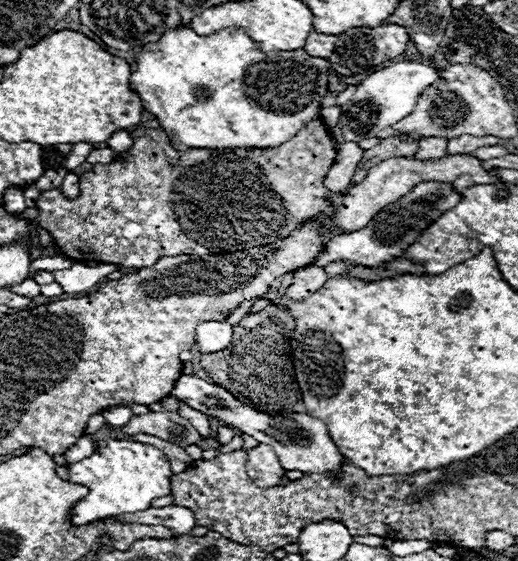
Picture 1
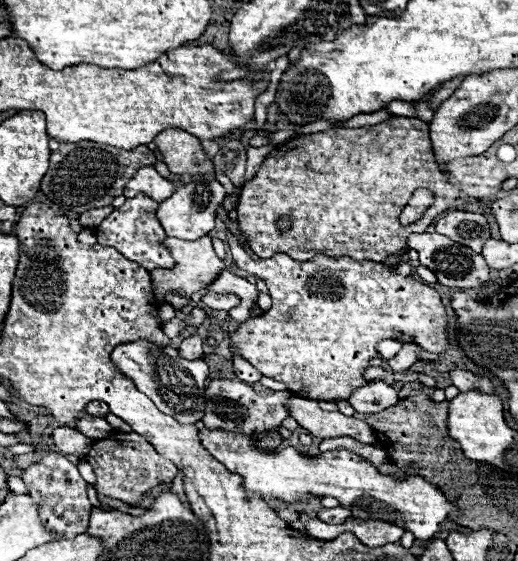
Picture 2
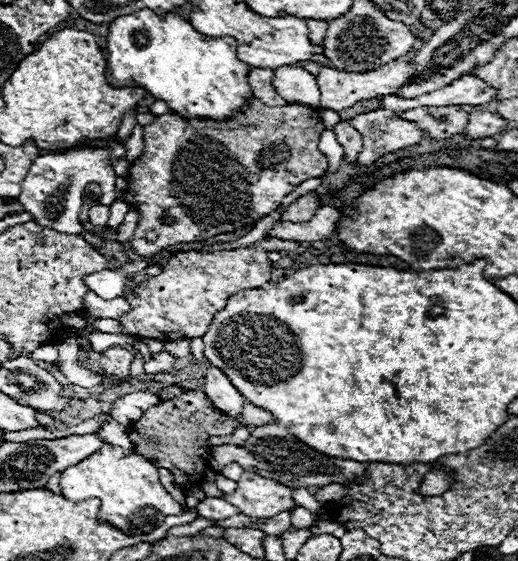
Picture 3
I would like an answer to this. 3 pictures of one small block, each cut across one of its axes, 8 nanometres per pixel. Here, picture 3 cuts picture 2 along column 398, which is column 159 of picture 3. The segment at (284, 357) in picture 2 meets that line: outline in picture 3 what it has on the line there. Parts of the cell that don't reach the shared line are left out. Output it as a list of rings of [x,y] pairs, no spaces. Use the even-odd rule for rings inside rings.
[[[254,246],[212,254],[184,252],[174,256],[162,274],[140,282],[134,292],[126,296],[132,310],[120,318],[120,324],[126,332],[159,341],[202,338],[208,322],[224,310],[226,298],[240,290],[260,288],[266,282],[270,282],[270,262],[266,256],[254,256]]]

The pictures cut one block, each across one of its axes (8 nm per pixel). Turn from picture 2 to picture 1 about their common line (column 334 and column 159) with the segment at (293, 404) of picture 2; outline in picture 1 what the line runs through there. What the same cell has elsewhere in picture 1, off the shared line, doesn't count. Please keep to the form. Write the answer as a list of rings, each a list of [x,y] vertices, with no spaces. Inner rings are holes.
[[[148,412],[144,416],[132,416],[128,424],[122,426],[122,434],[126,436],[134,436],[138,432],[158,436],[180,448],[200,442],[196,428],[186,418],[174,412]]]

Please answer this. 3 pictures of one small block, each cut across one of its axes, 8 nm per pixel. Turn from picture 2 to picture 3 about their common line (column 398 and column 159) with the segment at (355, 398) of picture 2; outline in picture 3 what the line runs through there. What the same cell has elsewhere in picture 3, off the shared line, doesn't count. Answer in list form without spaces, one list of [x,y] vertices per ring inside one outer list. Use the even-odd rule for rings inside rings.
[[[132,392],[126,394],[122,398],[118,398],[112,406],[110,406],[110,416],[120,422],[124,428],[128,428],[132,422],[136,422],[144,410],[148,410],[150,406],[156,406],[160,402],[160,398],[156,394],[150,392]]]

